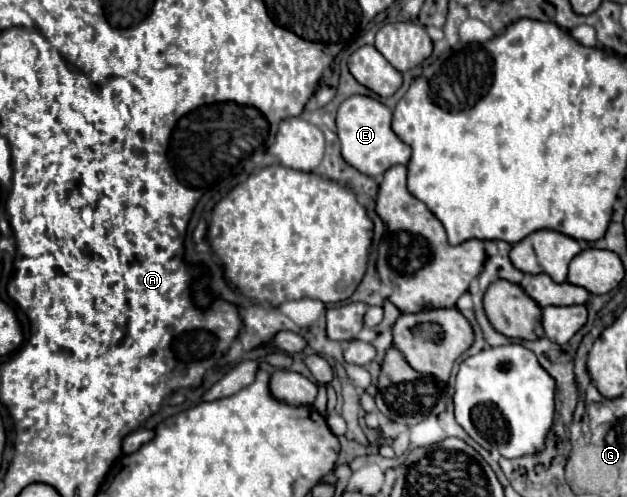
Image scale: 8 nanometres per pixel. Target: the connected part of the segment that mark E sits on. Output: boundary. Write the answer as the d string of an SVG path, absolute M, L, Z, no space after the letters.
M350 96L346 98L336 116L338 138L342 144L342 158L362 174L370 178L380 178L390 166L406 164L410 160L410 146L404 144L390 128L392 110L370 96Z

